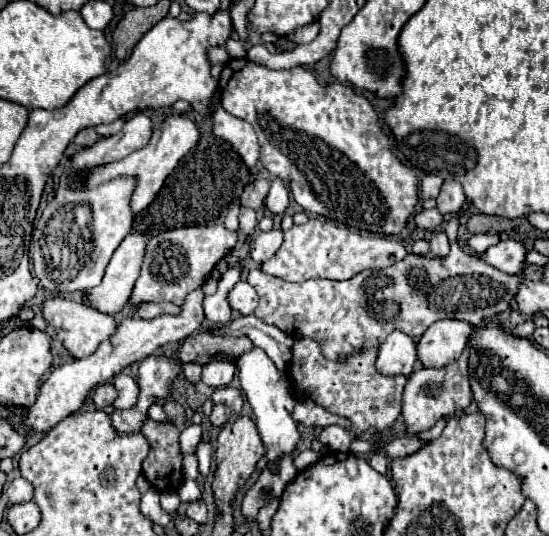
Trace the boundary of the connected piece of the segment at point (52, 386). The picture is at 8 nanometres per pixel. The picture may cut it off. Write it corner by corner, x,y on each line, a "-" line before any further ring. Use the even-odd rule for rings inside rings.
200,286
200,288
196,288
188,294
188,298
180,306
178,314
164,314
164,316
156,316
152,320
144,320
144,318
138,318
138,316
124,318
118,324
116,332
108,340
104,340
94,354
90,354
88,358
80,358
80,360
72,360
68,364
62,364
60,368
50,372
50,376
40,386
42,392
38,394
34,406
26,410
24,424
28,428
34,428
36,432
46,432
46,430
54,428
60,420
64,420
66,416
70,416
72,412
76,412
84,404
84,400
86,400
86,396
90,394
92,388
106,384
122,368
144,360
146,356
150,356
160,346
164,346
168,342
184,340
190,334
198,332
202,322
204,322
202,300
204,300
204,292
202,292
202,286

